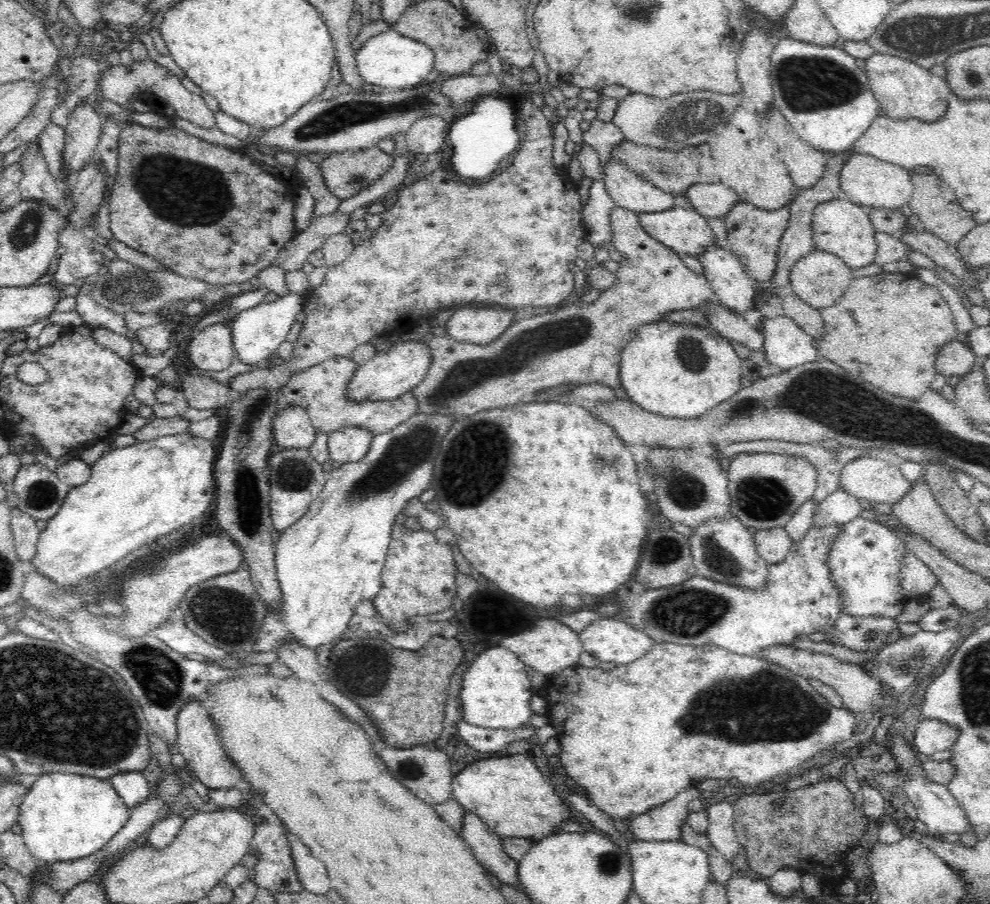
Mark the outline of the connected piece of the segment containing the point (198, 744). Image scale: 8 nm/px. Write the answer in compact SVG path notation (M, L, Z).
M190 700L177 716L177 746L180 754L185 758L187 766L195 774L198 781L208 789L228 790L240 784L243 772L229 759L221 747L217 728L213 726L209 707L199 700Z

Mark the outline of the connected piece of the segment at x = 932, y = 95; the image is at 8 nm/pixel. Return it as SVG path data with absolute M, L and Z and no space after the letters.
M874 53L865 62L869 87L879 102L880 114L896 120L916 118L928 122L934 122L940 116L944 116L948 108L949 94L949 86L945 79L919 64L897 56Z

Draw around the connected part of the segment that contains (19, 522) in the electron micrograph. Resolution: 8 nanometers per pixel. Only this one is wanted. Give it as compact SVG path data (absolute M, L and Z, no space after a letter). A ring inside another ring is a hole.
M18 508L11 510L11 529L16 554L29 567L30 560L36 556L36 546L41 534L36 520Z

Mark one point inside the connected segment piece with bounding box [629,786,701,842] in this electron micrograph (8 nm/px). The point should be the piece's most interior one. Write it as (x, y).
(662, 823)

